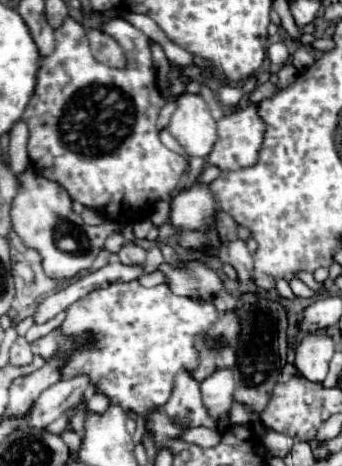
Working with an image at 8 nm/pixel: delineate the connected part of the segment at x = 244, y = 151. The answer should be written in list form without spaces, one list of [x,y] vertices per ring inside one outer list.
[[[250,103],[246,109],[234,111],[218,121],[218,141],[208,161],[220,169],[252,167],[258,163],[264,133],[266,123],[258,115],[258,105]]]

